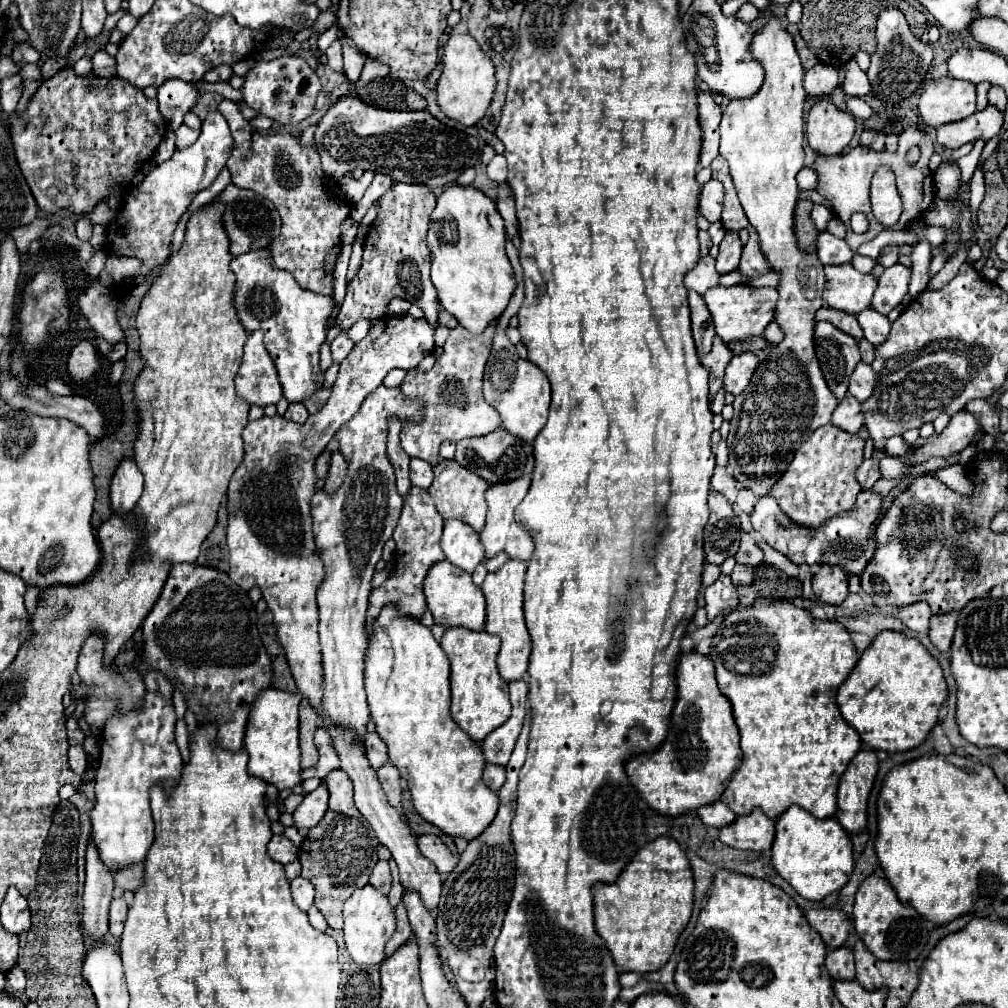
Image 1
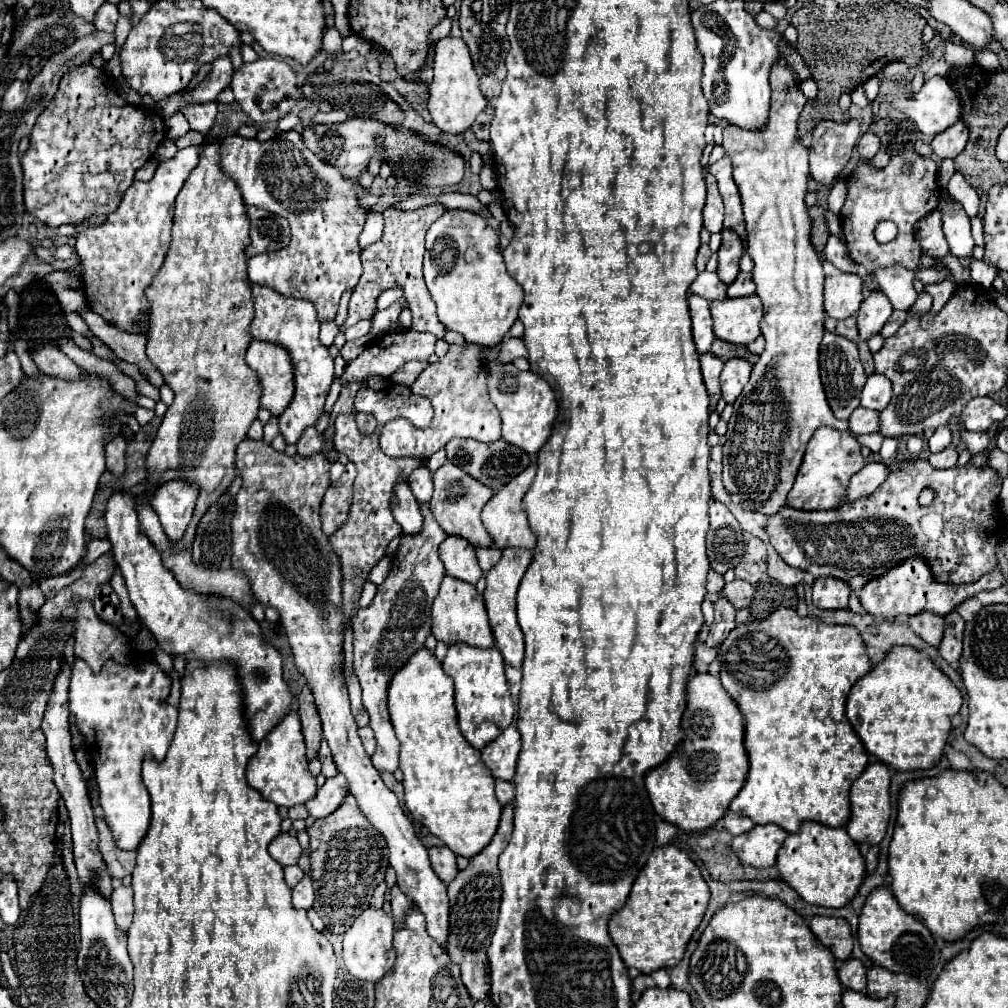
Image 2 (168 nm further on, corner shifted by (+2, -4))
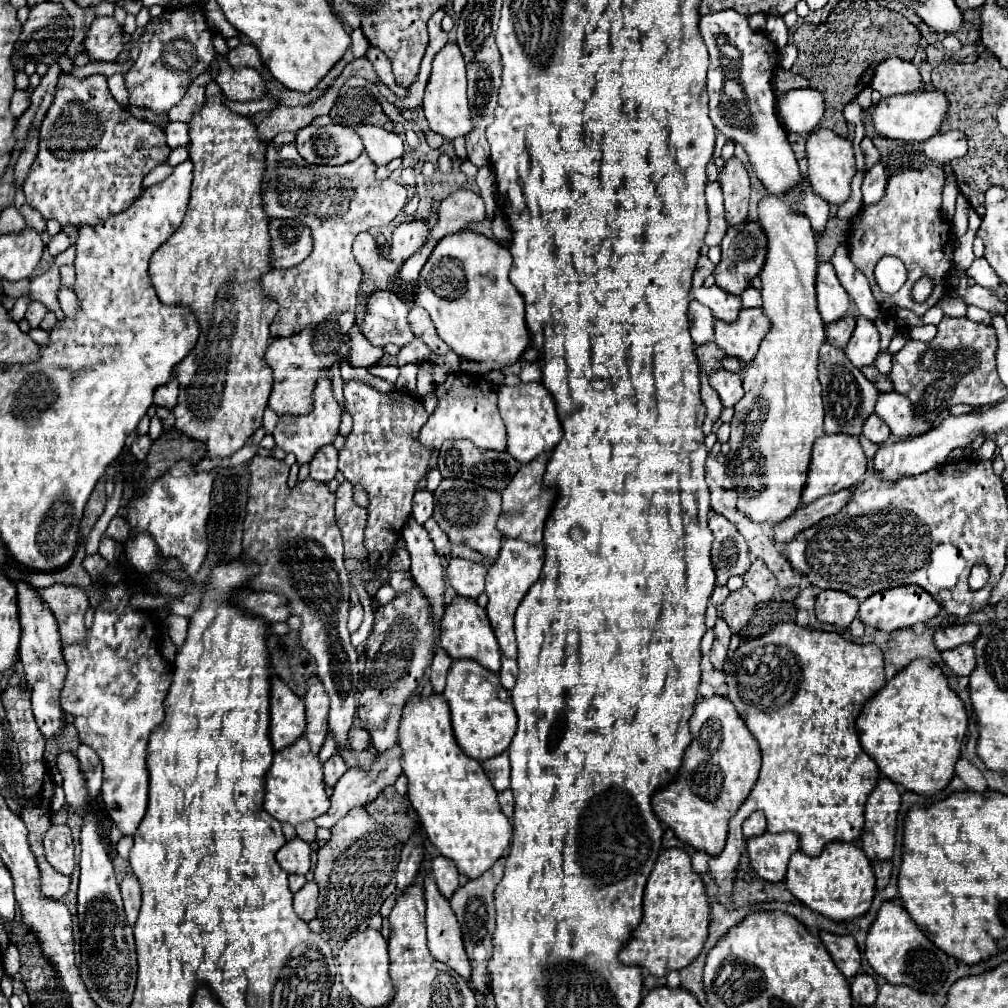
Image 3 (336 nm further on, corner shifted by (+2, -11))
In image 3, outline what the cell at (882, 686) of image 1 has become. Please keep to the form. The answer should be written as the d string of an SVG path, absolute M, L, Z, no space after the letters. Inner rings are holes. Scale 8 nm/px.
M913 660L865 704L865 710L857 718L857 736L863 750L877 762L885 778L901 784L909 792L933 796L941 792L955 774L955 762L961 756L961 742L967 734L967 720L965 706L947 686L947 678L943 676L941 668L931 660Z

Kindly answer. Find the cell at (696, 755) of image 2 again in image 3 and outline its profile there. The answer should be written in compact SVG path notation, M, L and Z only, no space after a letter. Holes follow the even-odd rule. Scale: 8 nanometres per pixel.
M701 698L691 716L693 742L685 750L685 760L677 780L653 796L653 810L677 838L703 850L709 856L721 854L727 842L729 820L749 796L761 768L761 750L727 698Z

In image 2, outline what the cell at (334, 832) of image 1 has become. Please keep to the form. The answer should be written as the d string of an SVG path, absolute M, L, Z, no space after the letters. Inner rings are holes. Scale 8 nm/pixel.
M351 793L331 815L315 821L307 833L311 839L309 877L313 879L313 887L317 891L313 909L323 919L327 931L345 933L353 915L357 915L361 907L369 905L375 887L385 877L385 867L389 865L385 839L381 839L367 819L363 819L361 811L357 811L357 803Z

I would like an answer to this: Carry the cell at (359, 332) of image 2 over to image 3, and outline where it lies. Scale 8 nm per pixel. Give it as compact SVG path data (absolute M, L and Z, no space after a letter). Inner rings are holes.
M377 290L369 298L361 332L373 346L407 346L413 340L413 332L407 324L407 312L407 304L397 298L397 294Z

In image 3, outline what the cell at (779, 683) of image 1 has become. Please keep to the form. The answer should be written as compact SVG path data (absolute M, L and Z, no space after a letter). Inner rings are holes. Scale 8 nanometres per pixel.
M783 622L769 634L743 642L729 664L727 686L729 700L735 704L739 716L745 720L751 734L757 738L763 754L759 780L755 782L749 798L743 802L735 818L731 818L727 846L723 858L709 860L709 874L719 886L715 890L717 902L727 902L733 894L735 872L739 858L745 852L741 834L743 820L755 812L765 812L767 831L771 833L795 832L801 838L801 850L809 856L819 856L829 842L855 842L859 840L865 824L865 802L879 782L879 770L857 742L855 720L865 702L885 686L885 658L883 650L875 644L853 644L835 632L819 632Z

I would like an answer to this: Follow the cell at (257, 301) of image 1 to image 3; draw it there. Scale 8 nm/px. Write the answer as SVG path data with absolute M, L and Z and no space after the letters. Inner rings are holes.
M323 378L317 384L315 390L315 408L313 412L305 414L305 416L295 416L295 414L283 414L277 420L277 426L273 430L273 438L275 444L287 452L293 452L297 456L297 464L309 464L311 458L327 444L333 444L333 440L339 434L339 424L341 424L341 406L337 404L337 400L333 398L333 390L327 378Z

